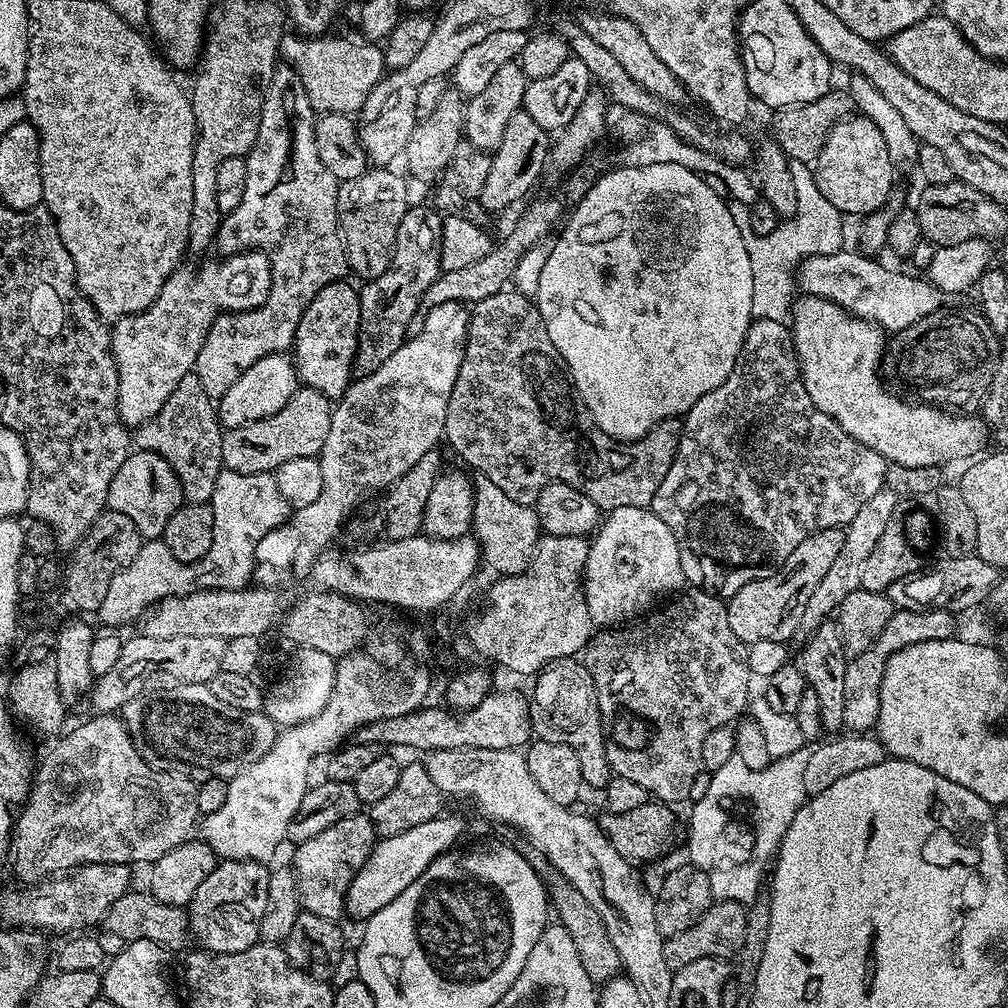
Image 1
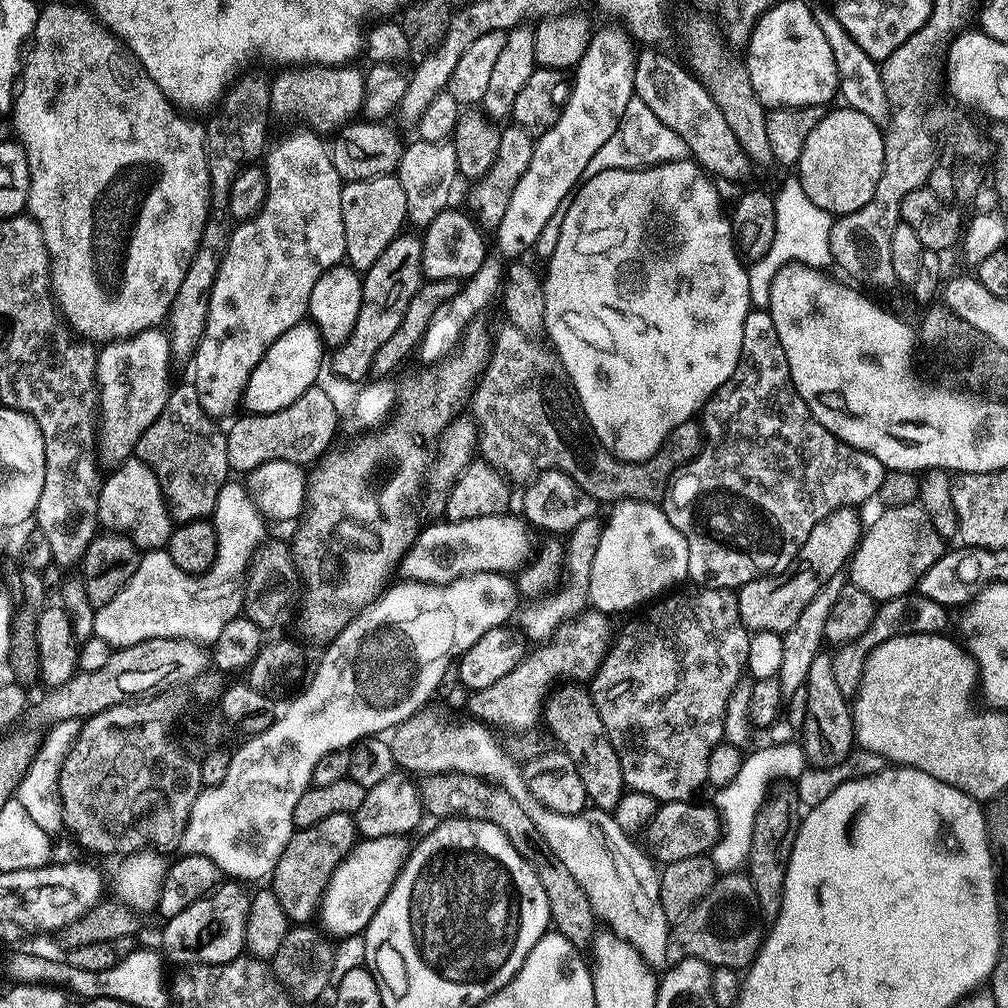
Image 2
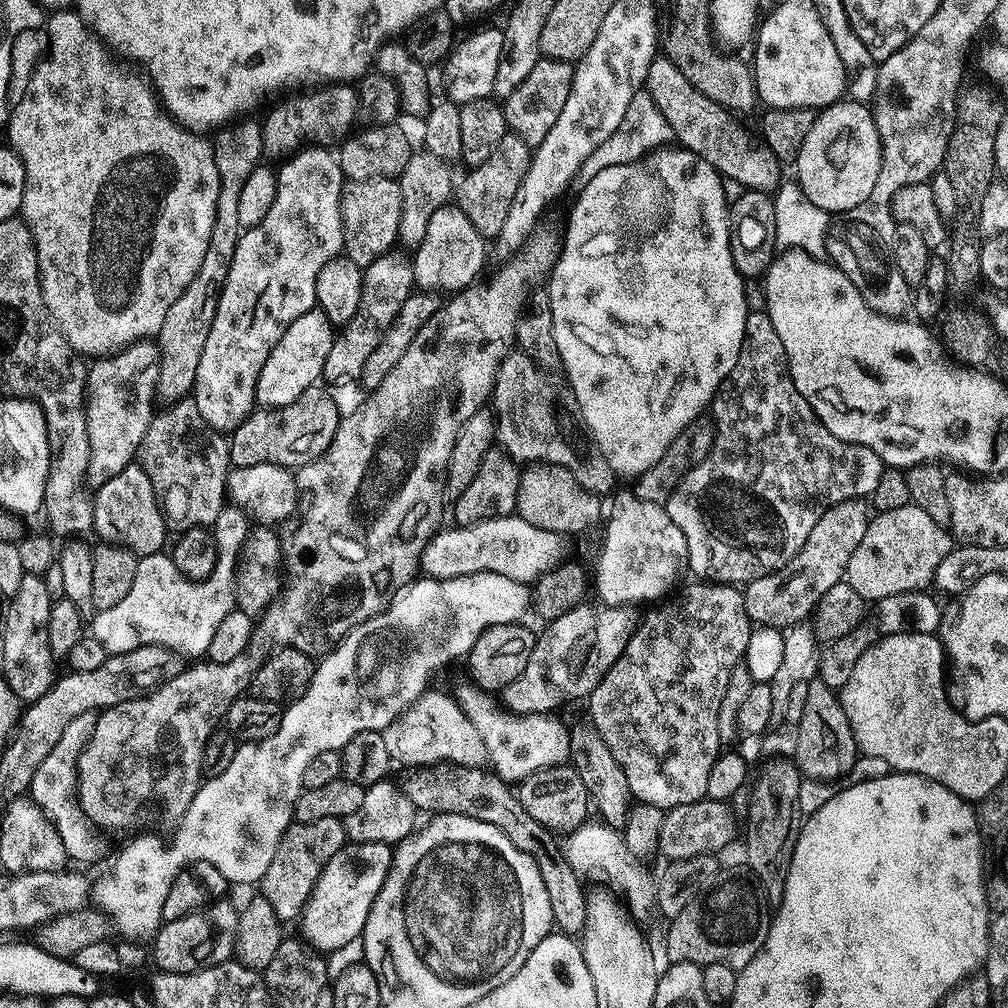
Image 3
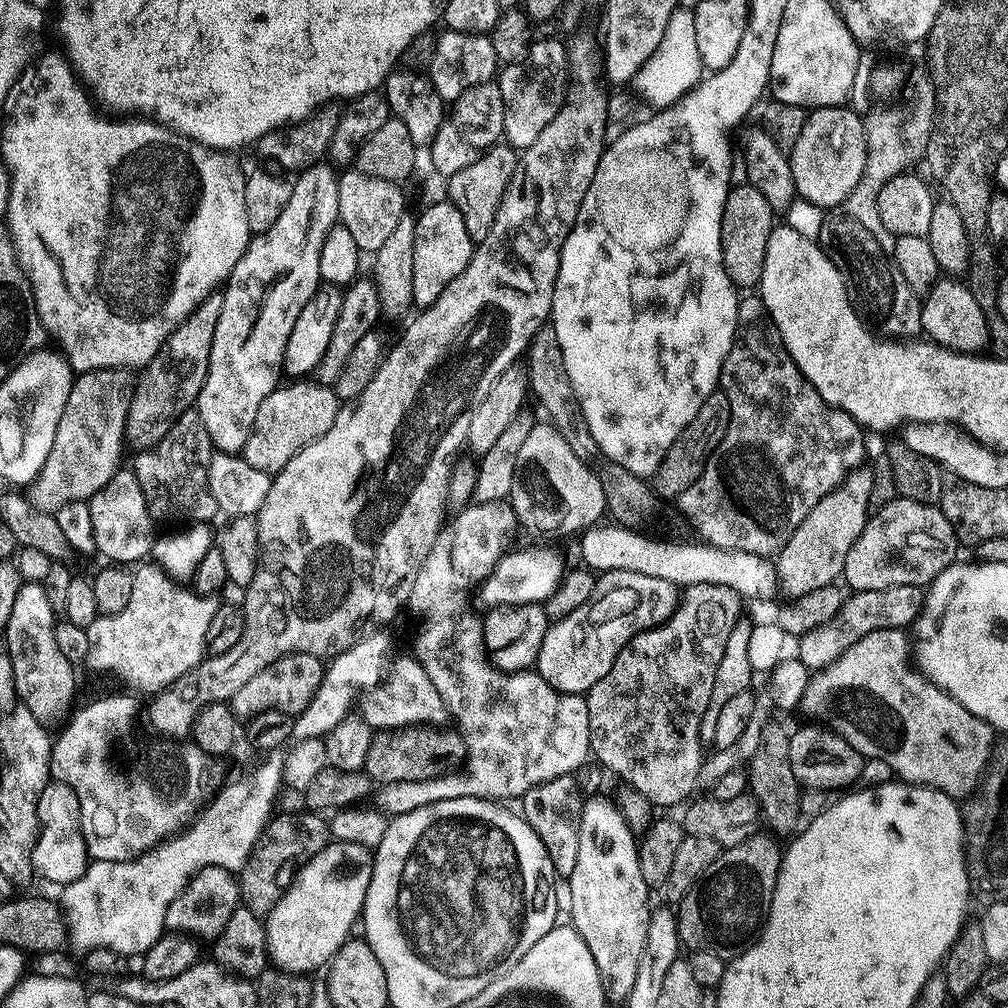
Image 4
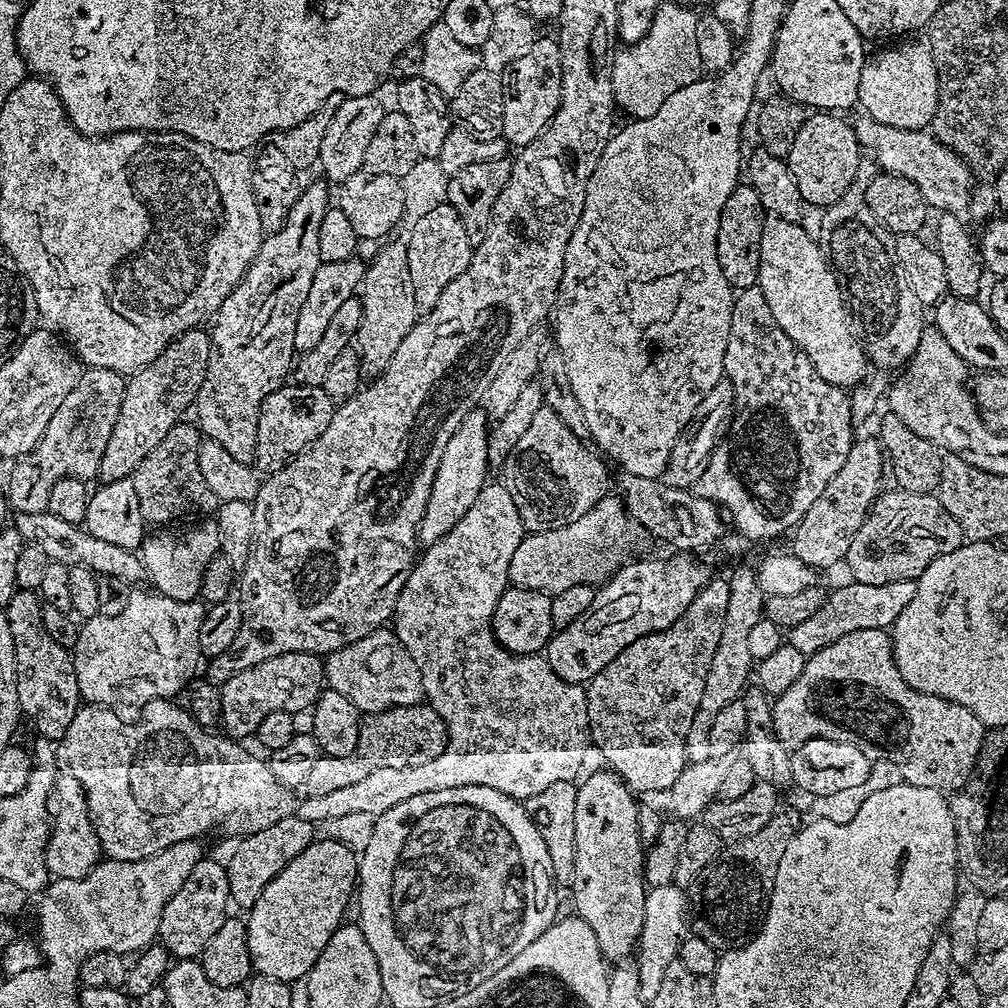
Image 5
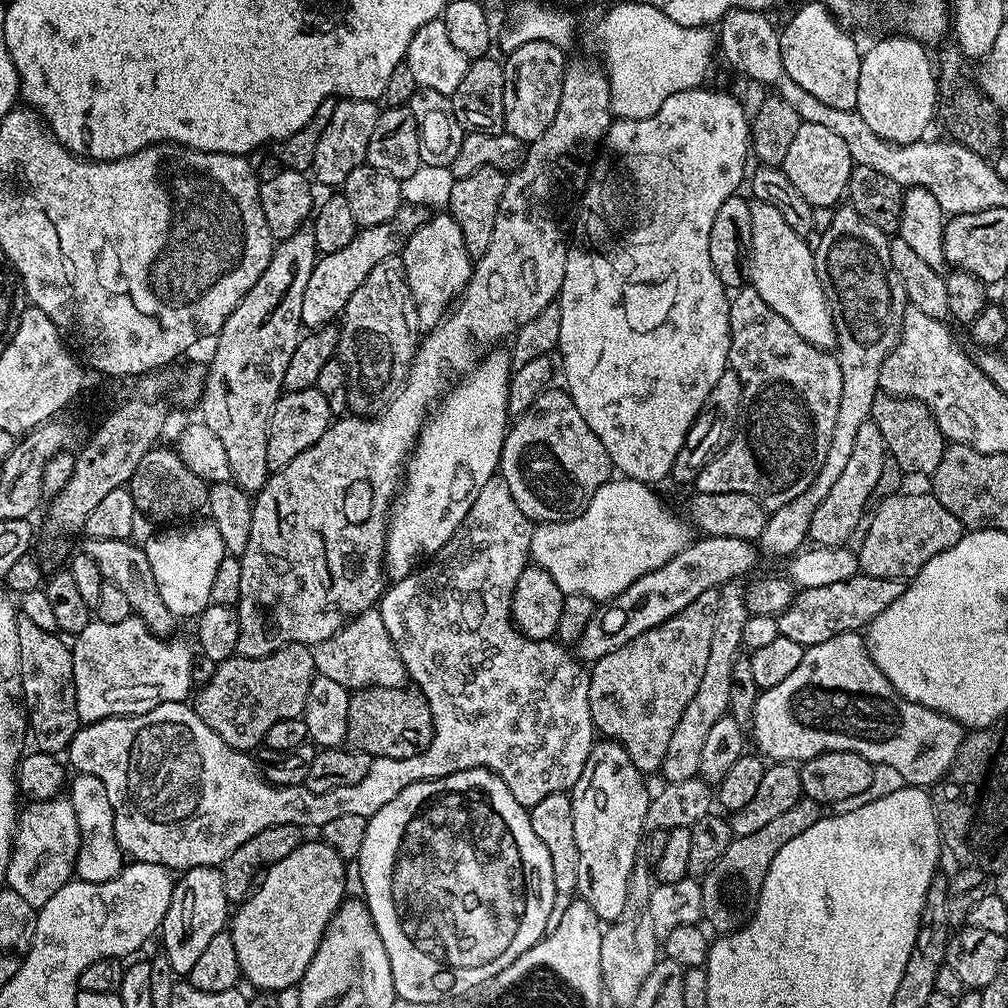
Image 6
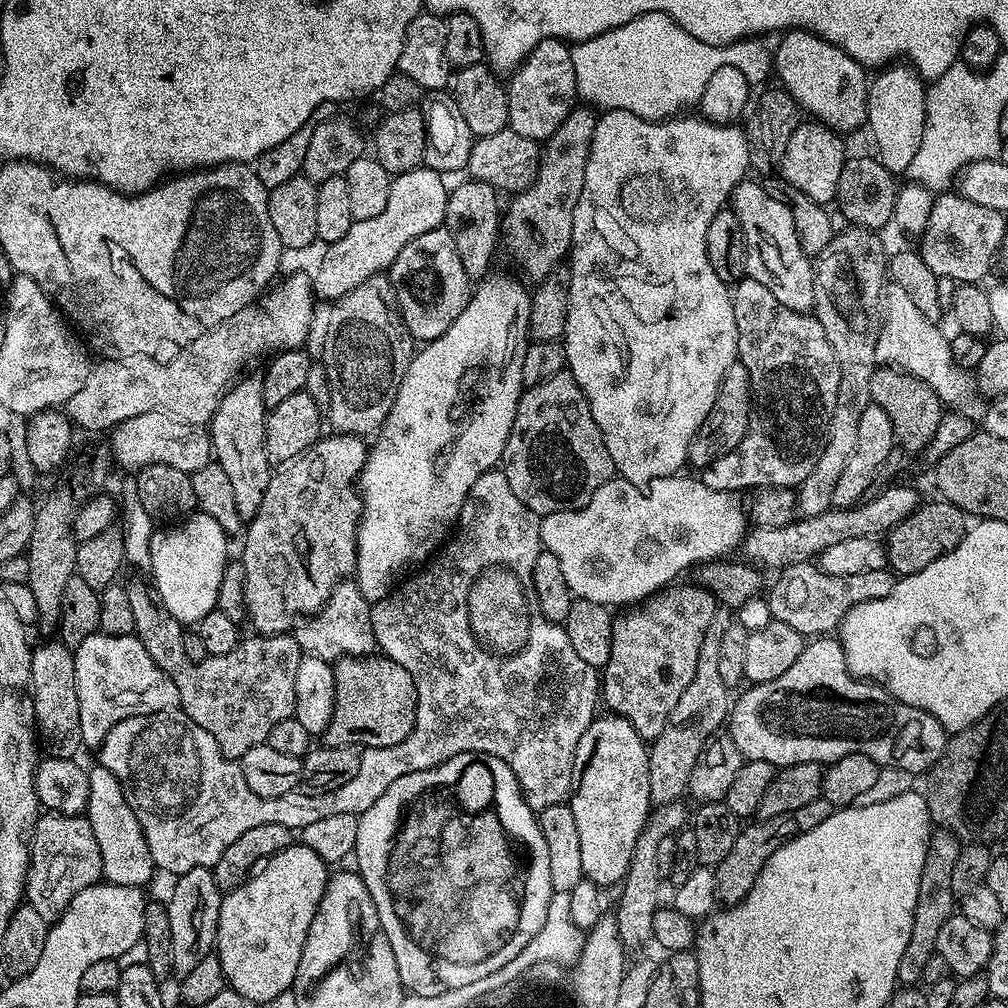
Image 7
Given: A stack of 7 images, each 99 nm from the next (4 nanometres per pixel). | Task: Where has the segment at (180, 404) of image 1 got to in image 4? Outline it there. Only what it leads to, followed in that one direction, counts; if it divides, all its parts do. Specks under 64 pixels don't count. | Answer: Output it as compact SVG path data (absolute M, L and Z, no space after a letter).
M195 410L182 413L157 444L135 455L136 461L131 461L130 467L138 478L138 486L142 486L142 494L146 494L146 506L153 521L184 520L180 522L198 524L212 522L218 516L208 473L214 455L212 439Z

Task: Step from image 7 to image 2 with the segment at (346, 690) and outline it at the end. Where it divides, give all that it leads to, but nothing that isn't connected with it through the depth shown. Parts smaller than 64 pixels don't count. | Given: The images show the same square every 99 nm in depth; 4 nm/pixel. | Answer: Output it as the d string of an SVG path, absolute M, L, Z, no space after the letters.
M444 772L434 776L423 777L419 781L420 797L424 802L424 811L429 817L463 818L490 822L510 838L510 846L526 858L526 862L538 874L538 882L542 882L542 890L546 890L546 902L550 906L550 924L555 931L560 932L573 946L584 950L589 947L598 935L598 917L590 906L590 898L586 898L586 890L578 886L578 881L570 874L570 869L558 859L558 854L550 850L550 842L538 834L538 826L530 822L530 814L506 794L496 784L480 780L470 774Z

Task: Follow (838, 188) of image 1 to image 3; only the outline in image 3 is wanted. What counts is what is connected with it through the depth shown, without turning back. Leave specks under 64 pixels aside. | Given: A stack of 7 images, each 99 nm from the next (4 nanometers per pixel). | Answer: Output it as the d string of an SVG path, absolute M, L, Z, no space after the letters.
M841 98L829 108L817 111L814 126L810 126L810 134L806 134L806 142L802 142L802 150L798 150L796 155L794 180L806 194L806 198L814 202L814 206L829 214L839 214L846 210L854 210L854 206L870 198L870 190L874 190L874 182L878 182L878 170L881 166L882 146L871 107L859 100Z

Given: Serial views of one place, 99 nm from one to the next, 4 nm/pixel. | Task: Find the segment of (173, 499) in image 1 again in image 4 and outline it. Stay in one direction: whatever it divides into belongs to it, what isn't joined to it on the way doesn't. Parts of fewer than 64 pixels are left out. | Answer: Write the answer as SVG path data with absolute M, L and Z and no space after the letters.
M124 466L116 471L114 478L110 478L110 482L95 492L87 503L96 552L104 555L105 561L132 566L151 553L152 543L158 538L157 525L146 506L146 494L142 494L142 486L138 486L138 478L131 467Z

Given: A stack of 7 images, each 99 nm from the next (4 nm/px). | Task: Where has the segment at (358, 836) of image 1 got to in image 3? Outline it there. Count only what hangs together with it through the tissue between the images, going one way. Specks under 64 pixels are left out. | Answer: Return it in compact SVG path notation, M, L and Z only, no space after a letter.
M318 818L318 822L293 822L282 834L270 866L266 866L264 877L258 885L259 895L270 902L274 914L282 922L295 921L299 917L304 901L316 885L316 879L334 854L346 843L344 821L341 818Z

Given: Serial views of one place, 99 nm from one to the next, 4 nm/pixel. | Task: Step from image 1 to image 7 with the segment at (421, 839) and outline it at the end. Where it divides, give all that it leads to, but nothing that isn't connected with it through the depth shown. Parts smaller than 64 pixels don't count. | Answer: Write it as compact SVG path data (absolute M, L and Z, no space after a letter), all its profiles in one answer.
M294 842L277 856L263 861L259 871L249 876L244 883L223 893L214 954L220 959L227 987L231 991L252 1004L254 1002L268 1006L274 998L278 998L278 994L292 988L294 978L298 974L302 950L306 946L310 922L314 922L314 914L322 902L322 894L326 894L329 879L330 865L318 858L318 854L310 850L310 846Z

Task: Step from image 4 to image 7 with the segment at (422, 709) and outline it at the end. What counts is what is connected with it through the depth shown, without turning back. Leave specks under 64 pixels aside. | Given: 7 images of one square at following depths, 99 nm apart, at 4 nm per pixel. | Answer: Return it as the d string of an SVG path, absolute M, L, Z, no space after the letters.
M359 590L351 591L337 591L315 616L295 629L294 635L301 653L335 662L343 656L367 658L377 651L372 625L372 604L364 599Z

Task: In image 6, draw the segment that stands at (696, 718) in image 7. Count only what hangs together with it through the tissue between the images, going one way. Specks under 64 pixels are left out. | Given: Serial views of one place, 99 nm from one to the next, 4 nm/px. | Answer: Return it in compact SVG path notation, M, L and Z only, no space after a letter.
M740 582L725 584L719 589L718 622L714 622L714 639L710 641L710 659L706 662L706 674L702 674L702 686L698 686L698 694L690 698L690 706L686 706L678 726L674 726L674 735L670 737L670 746L666 746L666 758L660 767L659 775L665 776L663 779L667 783L684 782L699 777L702 746L714 722L718 722L718 718L722 718L728 712L732 667L737 656L741 655L742 630L745 629L749 618L744 589L745 585Z

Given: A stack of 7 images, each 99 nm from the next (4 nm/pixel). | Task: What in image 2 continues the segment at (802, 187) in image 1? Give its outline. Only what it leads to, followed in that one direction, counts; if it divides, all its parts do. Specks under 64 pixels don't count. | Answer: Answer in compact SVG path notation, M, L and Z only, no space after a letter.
M792 174L792 177L781 186L780 193L775 193L774 199L776 201L774 242L770 242L770 250L766 250L766 254L762 254L747 265L750 298L752 308L756 310L767 309L774 278L788 264L828 266L824 264L833 263L830 234L834 217L831 212L822 210L822 206L814 206L814 202L810 202L809 195L802 188L799 175Z

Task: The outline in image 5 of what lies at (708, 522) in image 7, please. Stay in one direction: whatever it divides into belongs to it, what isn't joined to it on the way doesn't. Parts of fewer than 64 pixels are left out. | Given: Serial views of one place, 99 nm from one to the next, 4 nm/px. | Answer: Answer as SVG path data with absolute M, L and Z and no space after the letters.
M609 494L600 499L578 522L562 526L558 530L528 532L523 542L510 558L508 579L515 587L533 588L539 592L555 594L566 586L590 584L599 586L608 577L629 563L636 543L642 537L642 529L629 516L619 495Z

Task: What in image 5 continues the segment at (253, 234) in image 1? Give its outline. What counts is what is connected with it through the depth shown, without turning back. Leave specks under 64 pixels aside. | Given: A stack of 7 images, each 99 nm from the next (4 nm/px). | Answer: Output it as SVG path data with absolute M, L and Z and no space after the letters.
M319 183L312 184L309 188L307 185L301 191L282 230L267 233L260 241L260 253L246 270L236 289L228 295L226 302L222 302L214 317L216 325L210 328L212 353L206 366L206 378L202 378L202 386L196 395L194 420L207 439L218 443L231 457L244 464L251 465L256 458L258 414L262 410L262 402L266 402L266 398L270 398L270 394L274 394L279 388L285 387L294 368L294 357L297 355L294 326L298 322L298 310L302 310L302 302L306 302L310 282L314 282L314 274L321 264L318 254L318 226L322 226L322 218L326 218L326 210L330 206L329 185Z

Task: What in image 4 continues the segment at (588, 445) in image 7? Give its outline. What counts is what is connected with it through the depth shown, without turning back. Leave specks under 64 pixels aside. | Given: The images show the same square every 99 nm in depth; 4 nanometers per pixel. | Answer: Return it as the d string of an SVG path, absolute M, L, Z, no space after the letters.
M533 423L526 442L522 442L510 503L521 529L529 528L544 536L575 537L605 519L602 482L598 482L591 467L570 450L555 424L543 423Z

